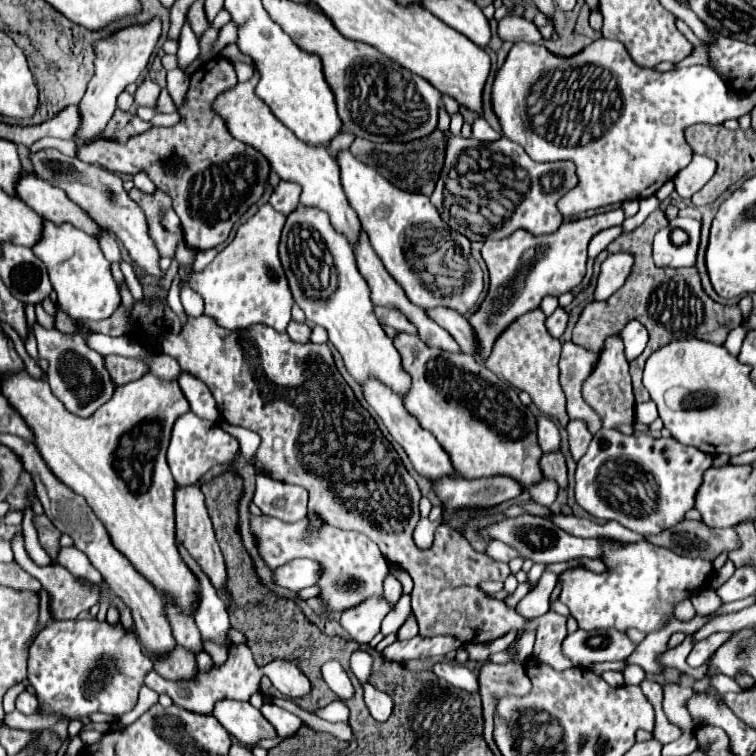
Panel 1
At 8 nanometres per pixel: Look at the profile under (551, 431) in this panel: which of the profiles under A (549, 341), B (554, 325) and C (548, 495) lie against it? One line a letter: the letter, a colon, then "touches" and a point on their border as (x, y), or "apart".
A: touches (552, 418)
B: apart
C: apart

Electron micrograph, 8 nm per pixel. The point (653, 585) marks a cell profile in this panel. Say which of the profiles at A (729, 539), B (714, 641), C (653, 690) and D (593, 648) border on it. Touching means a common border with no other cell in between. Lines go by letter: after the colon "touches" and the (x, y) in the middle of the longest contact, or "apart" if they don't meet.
A: touches (676, 552)
B: apart
C: apart
D: touches (585, 629)

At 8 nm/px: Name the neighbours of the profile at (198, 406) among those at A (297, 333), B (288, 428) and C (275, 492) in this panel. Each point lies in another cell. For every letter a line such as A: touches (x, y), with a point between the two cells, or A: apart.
A: apart
B: touches (209, 391)
C: apart

